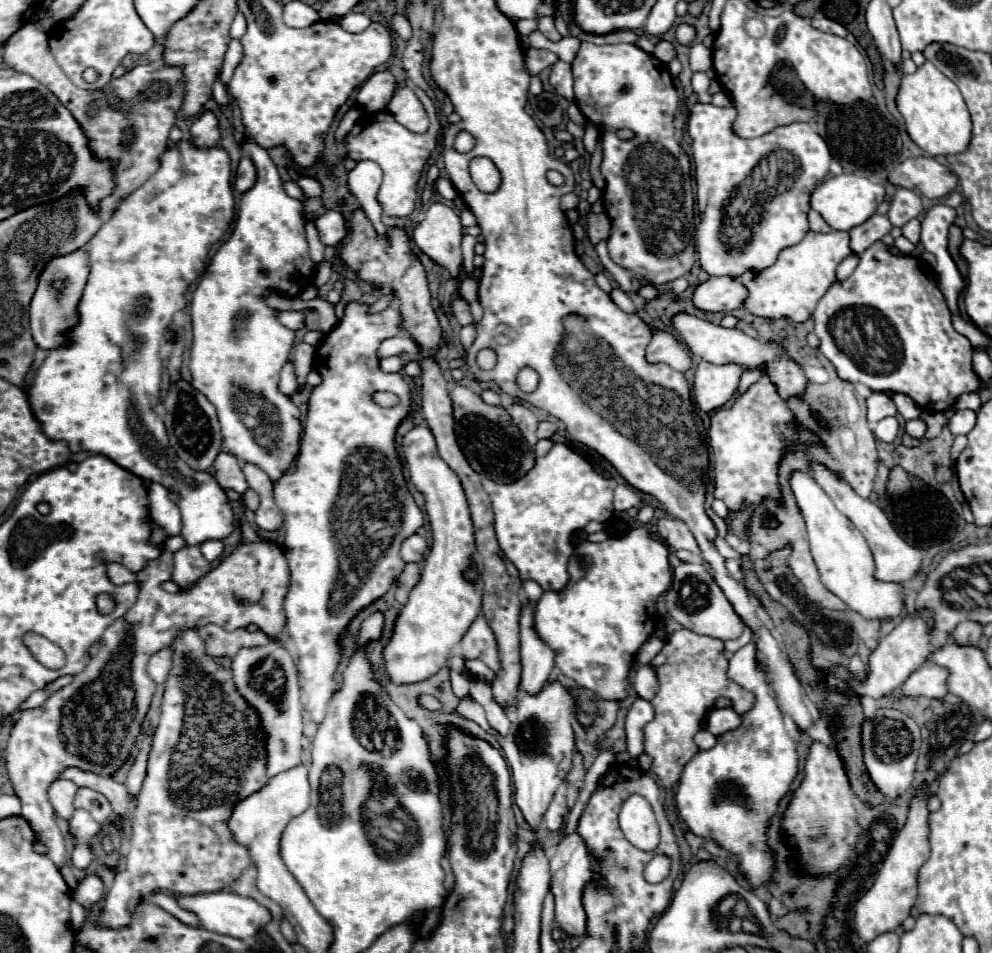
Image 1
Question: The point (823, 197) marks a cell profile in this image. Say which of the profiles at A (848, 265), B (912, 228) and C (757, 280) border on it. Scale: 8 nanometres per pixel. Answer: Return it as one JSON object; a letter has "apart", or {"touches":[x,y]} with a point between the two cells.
{"A":"apart","B":"apart","C":{"touches":[840,229]}}

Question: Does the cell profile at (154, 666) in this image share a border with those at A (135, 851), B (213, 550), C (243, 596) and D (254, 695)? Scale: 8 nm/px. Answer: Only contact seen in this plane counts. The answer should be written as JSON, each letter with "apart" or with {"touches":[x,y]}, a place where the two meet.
{"A":{"touches":[170,668]},"B":"apart","C":{"touches":[147,665]},"D":"apart"}

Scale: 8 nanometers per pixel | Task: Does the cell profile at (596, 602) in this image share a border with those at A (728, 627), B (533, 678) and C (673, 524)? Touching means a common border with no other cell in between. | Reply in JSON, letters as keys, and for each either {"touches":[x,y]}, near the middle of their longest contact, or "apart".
{"A":{"touches":[670,582]},"B":{"touches":[541,637]},"C":{"touches":[664,543]}}

